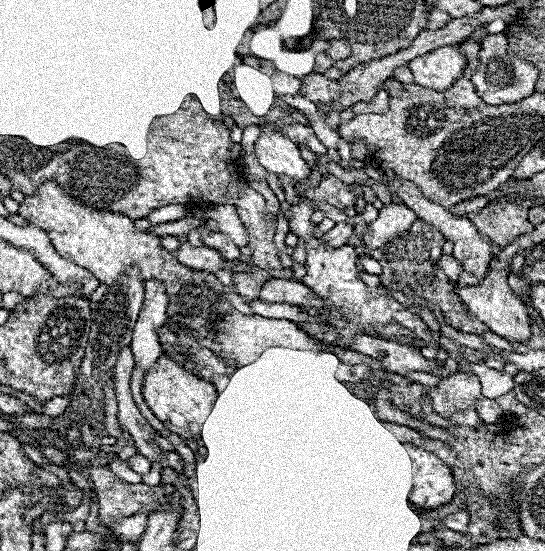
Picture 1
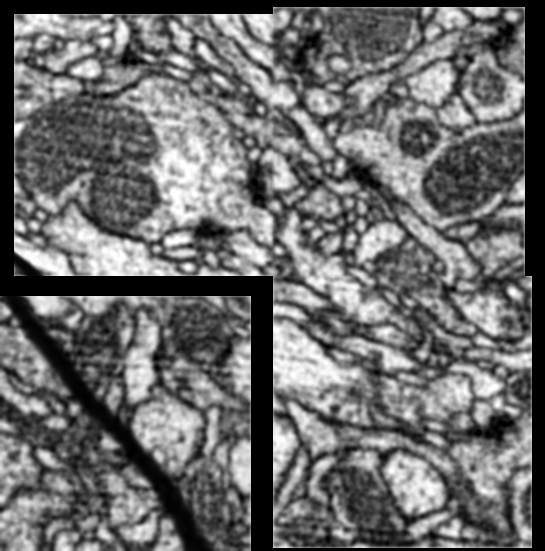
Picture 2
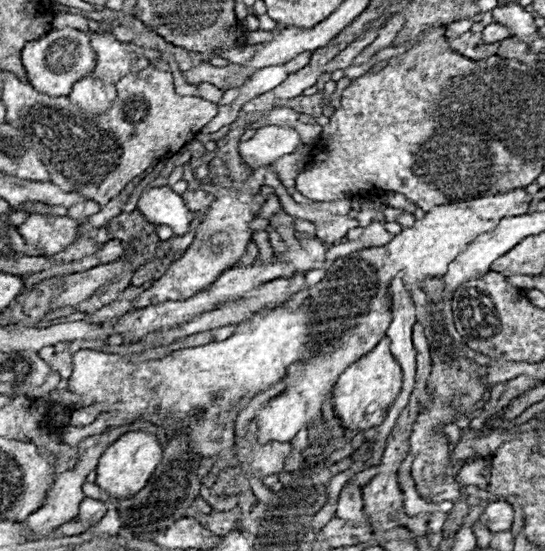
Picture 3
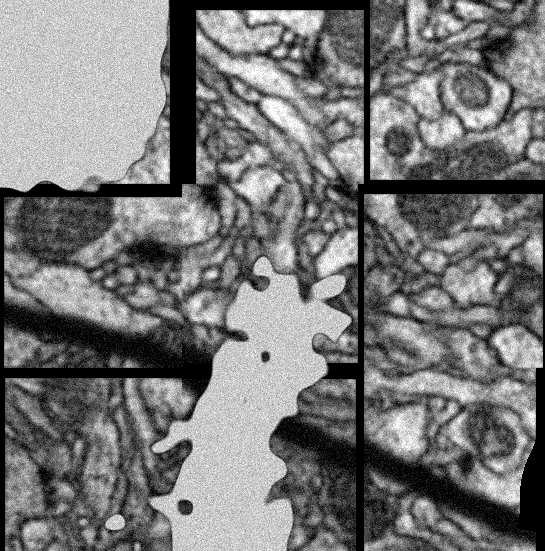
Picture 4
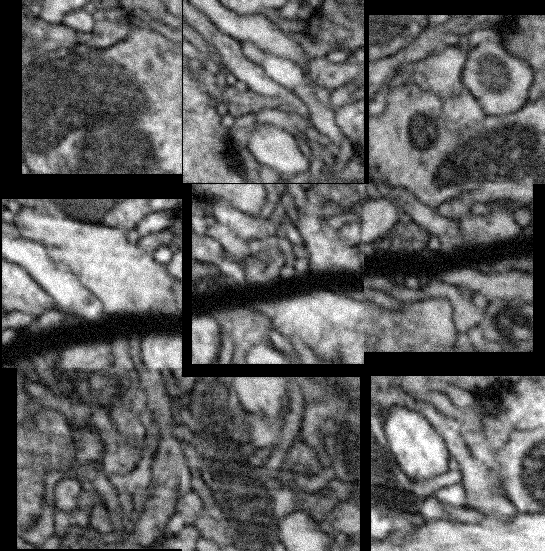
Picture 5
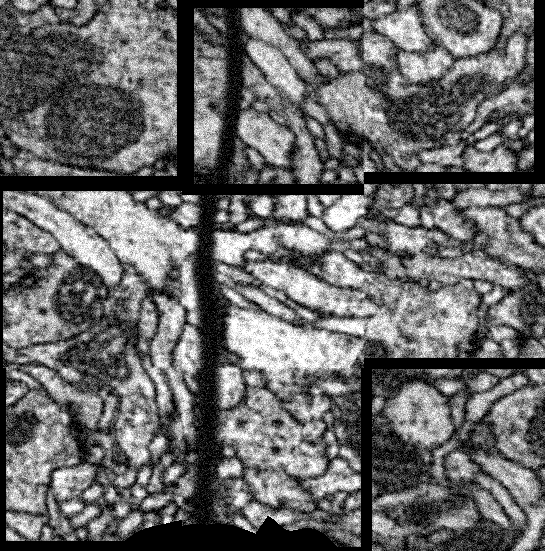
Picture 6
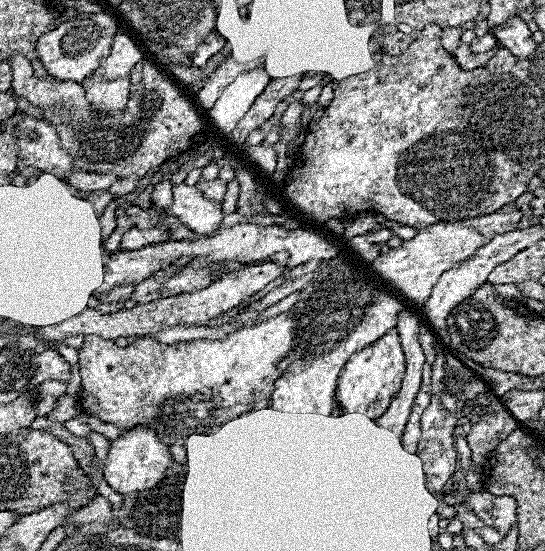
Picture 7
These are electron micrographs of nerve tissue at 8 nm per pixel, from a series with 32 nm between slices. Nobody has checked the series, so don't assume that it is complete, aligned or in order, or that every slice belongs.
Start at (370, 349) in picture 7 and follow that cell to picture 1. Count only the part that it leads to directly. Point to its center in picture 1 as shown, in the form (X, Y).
(180, 401)

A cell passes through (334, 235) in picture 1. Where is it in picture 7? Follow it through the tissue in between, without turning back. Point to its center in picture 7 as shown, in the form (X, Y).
(215, 189)

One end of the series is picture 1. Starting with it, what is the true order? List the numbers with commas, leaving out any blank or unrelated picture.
1, 2, 5, 3, 4, 6, 7

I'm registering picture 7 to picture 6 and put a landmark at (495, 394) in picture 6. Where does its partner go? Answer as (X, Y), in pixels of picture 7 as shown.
(67, 439)

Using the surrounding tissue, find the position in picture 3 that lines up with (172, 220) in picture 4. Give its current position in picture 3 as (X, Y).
(353, 168)

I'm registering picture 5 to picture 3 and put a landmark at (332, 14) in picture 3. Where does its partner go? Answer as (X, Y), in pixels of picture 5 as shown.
(217, 1)

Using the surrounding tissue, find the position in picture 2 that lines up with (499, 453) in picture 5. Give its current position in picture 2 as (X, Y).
(501, 486)

